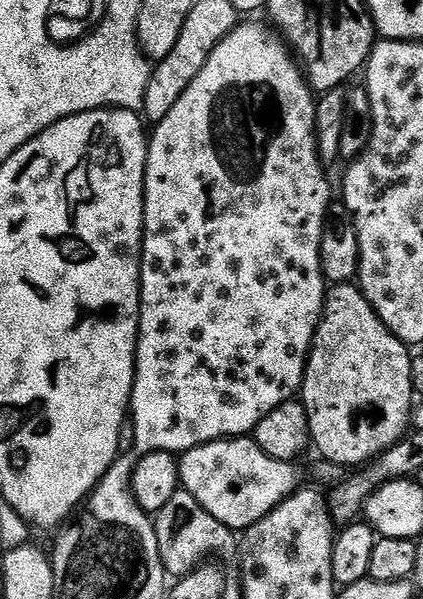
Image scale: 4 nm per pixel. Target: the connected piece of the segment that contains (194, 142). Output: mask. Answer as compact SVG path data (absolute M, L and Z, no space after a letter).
M237 24L218 47L210 55L206 67L198 71L194 83L186 87L182 99L174 103L174 108L170 110L170 115L166 119L155 122L151 130L148 143L148 162L144 172L144 250L140 252L140 338L136 344L136 382L132 385L132 403L130 406L130 421L135 430L137 447L135 452L143 455L145 453L174 453L183 454L185 451L205 445L211 441L222 441L234 437L242 437L251 434L256 428L256 424L270 411L274 411L282 403L293 400L301 392L304 384L304 368L308 365L308 354L312 352L312 340L316 334L316 329L320 326L320 318L324 316L324 299L326 296L326 282L322 263L320 262L320 248L322 247L322 235L324 227L329 220L328 204L332 201L332 189L328 186L328 177L324 174L326 169L325 162L320 160L320 147L316 143L316 102L314 90L306 76L305 70L292 58L290 50L284 46L285 38L281 36L275 28L264 25L244 25Z

